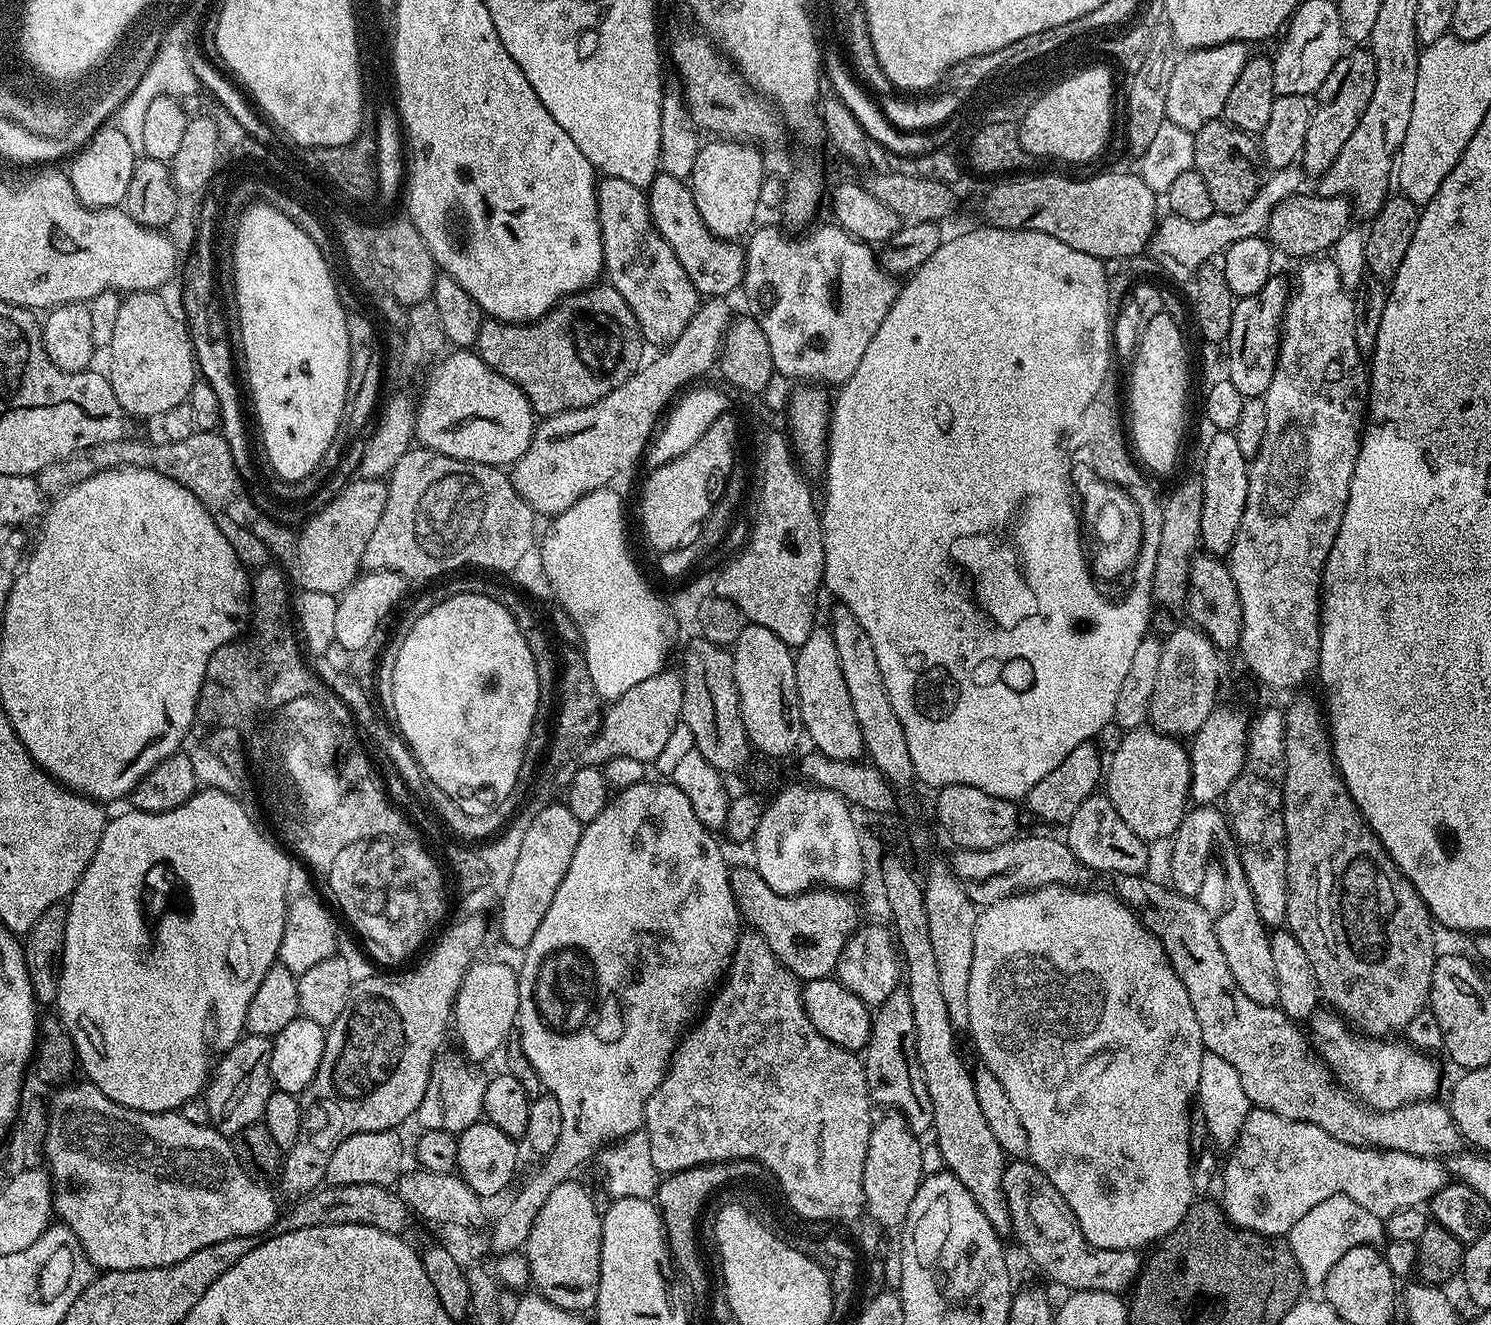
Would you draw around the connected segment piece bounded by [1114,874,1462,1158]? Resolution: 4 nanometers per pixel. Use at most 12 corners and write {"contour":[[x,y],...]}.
{"contour":[[1148,874],[1114,895],[1166,950],[1252,1106],[1355,1148],[1447,1158],[1447,1103],[1364,1107],[1279,1006],[1242,994],[1216,918]]}

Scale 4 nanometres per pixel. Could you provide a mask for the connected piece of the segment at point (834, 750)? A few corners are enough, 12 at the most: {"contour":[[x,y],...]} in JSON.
{"contour":[[827,627],[795,649],[798,702],[811,747],[865,755]]}

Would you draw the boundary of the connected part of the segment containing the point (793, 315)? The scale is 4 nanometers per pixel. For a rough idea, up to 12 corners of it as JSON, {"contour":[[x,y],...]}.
{"contour":[[835,222],[757,227],[742,293],[780,376],[839,386],[901,285]]}

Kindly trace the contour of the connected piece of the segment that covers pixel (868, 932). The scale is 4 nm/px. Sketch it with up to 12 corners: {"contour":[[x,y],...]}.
{"contour":[[872,924],[848,940],[834,976],[864,1004],[901,987],[891,927]]}

